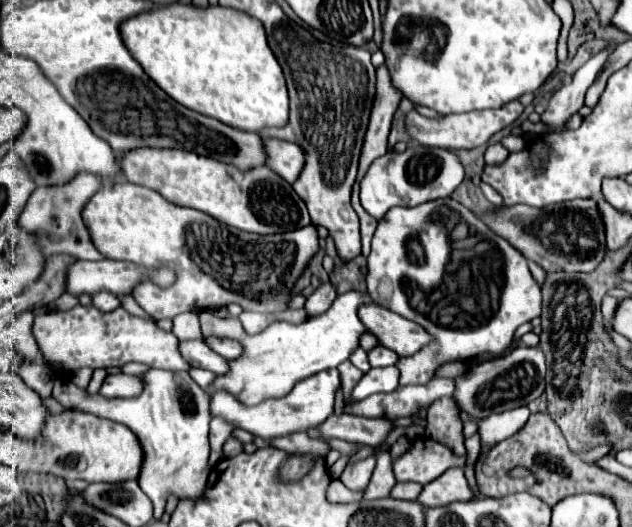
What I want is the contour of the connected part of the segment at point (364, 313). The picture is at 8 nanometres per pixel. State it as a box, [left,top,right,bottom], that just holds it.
[359,304,433,356]

